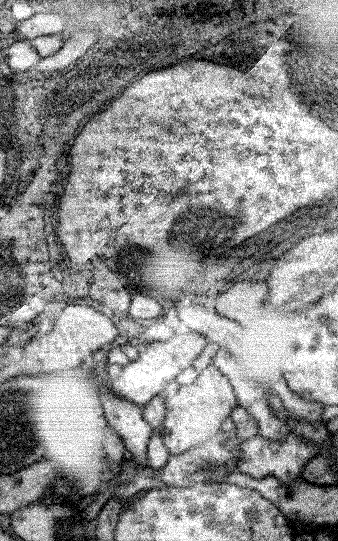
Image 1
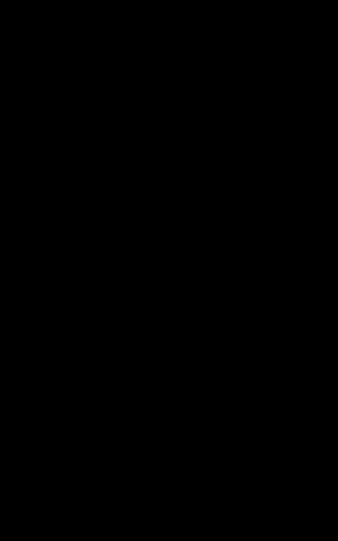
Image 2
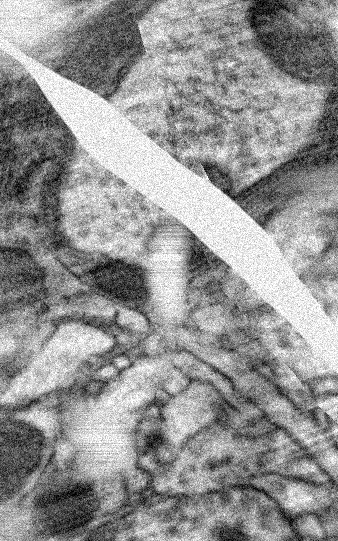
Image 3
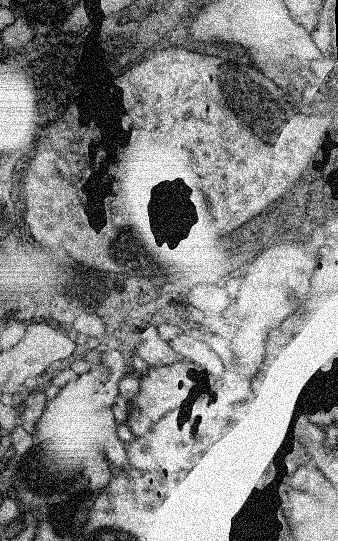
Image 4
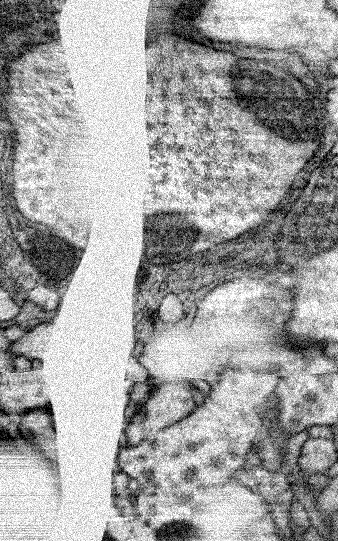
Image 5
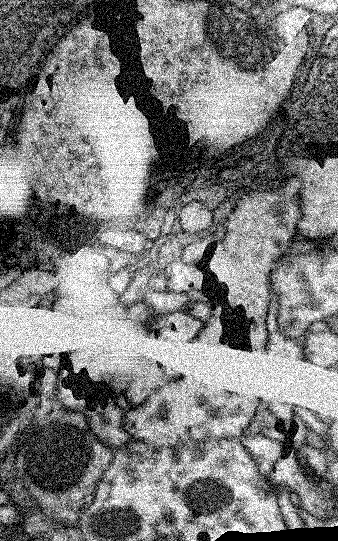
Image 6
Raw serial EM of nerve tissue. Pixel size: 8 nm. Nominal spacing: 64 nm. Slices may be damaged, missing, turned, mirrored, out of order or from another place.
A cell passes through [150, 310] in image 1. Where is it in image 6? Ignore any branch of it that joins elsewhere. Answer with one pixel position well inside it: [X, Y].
[127, 241]

